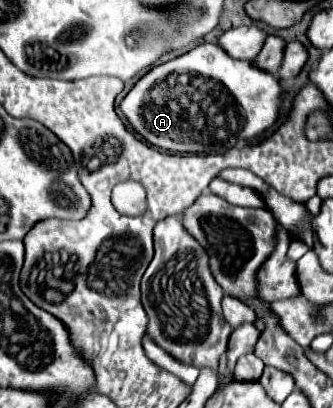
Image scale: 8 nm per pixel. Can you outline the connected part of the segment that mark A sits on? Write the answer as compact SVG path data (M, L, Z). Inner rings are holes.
M196 45L188 53L152 67L128 95L120 101L120 111L146 143L168 153L224 153L240 139L254 139L266 131L278 115L282 87L266 71L258 71L250 61L238 61L226 55L218 45Z

